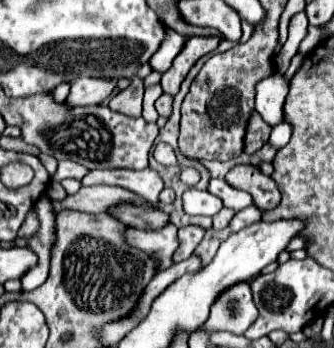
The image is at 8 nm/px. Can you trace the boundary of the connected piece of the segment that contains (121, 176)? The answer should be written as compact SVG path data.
M93 169L89 171L83 181L83 185L95 185L95 183L105 183L105 185L119 185L135 195L141 195L145 201L149 203L157 203L159 201L159 193L163 191L163 181L159 177L157 171L153 169L141 169L141 171L133 171L133 169Z

